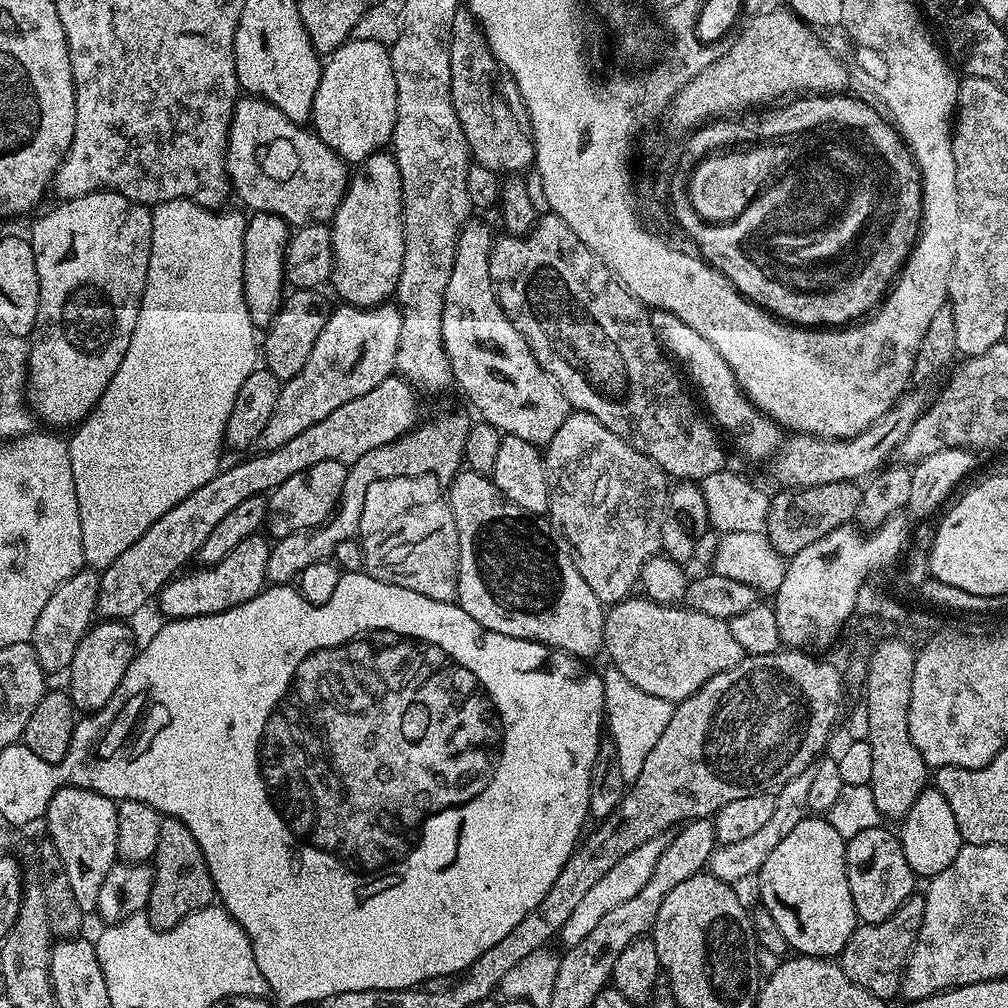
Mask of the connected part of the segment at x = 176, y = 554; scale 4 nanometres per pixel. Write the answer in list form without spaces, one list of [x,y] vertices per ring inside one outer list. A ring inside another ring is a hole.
[[[387,376],[374,386],[374,390],[362,394],[362,398],[345,402],[334,410],[334,414],[326,414],[322,422],[314,422],[314,426],[302,430],[298,438],[290,438],[286,446],[260,452],[229,468],[227,465],[217,472],[214,479],[206,482],[206,486],[198,486],[194,494],[167,510],[132,546],[123,550],[108,568],[99,573],[97,613],[110,620],[127,621],[132,618],[128,616],[146,607],[151,596],[152,599],[159,597],[161,588],[185,567],[183,564],[187,560],[195,557],[202,542],[210,538],[214,526],[218,526],[218,522],[222,522],[234,506],[246,502],[246,498],[271,494],[275,488],[282,486],[282,482],[286,482],[286,478],[294,478],[294,474],[310,470],[310,466],[318,466],[318,462],[329,460],[342,462],[345,466],[358,462],[362,454],[370,454],[370,450],[378,450],[378,446],[386,446],[411,432],[421,419],[419,398],[417,389],[403,376]]]

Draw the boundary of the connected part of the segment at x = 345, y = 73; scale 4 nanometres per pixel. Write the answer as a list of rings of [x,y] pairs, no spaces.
[[[349,38],[330,53],[323,65],[318,94],[314,94],[310,124],[318,139],[324,142],[330,150],[336,152],[341,159],[347,161],[349,165],[355,166],[391,145],[397,110],[398,86],[394,82],[391,51],[378,42]]]

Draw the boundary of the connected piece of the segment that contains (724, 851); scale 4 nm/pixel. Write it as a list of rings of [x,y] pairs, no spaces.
[[[810,767],[802,770],[802,774],[790,778],[790,782],[783,784],[775,793],[774,814],[770,814],[766,826],[762,826],[762,830],[750,834],[750,838],[742,838],[742,842],[720,844],[712,851],[708,859],[706,865],[708,875],[733,886],[739,885],[739,880],[744,880],[747,876],[755,877],[759,873],[760,867],[766,862],[766,858],[770,858],[774,846],[778,846],[778,842],[782,842],[782,838],[786,838],[786,834],[790,834],[790,830],[794,830],[794,826],[798,826],[798,822],[802,822],[809,815],[806,798],[810,795],[813,778],[814,767]]]

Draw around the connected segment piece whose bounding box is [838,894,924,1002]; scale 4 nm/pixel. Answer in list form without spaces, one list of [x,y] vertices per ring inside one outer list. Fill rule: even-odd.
[[[914,894],[886,922],[877,924],[860,924],[850,934],[846,946],[838,957],[840,969],[862,990],[870,990],[874,998],[891,1002],[900,996],[900,979],[904,977],[904,966],[912,952],[914,942],[918,938],[918,930],[924,917],[923,895]]]

